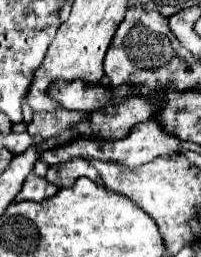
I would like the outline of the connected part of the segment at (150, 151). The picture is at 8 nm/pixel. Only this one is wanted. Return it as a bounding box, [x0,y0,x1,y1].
[41,120,181,168]

